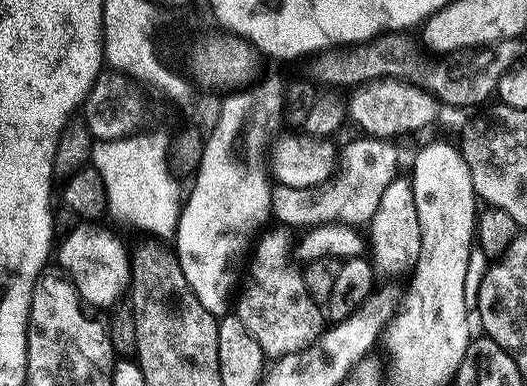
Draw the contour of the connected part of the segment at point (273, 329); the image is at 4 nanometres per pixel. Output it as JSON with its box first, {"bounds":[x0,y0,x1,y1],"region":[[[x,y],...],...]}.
{"bounds":[239,228,324,351],"region":[[[271,228],[255,244],[251,265],[247,268],[247,285],[239,296],[239,321],[268,351],[281,351],[303,344],[324,331],[320,301],[312,296],[301,268],[291,261],[293,240],[283,228]]]}

